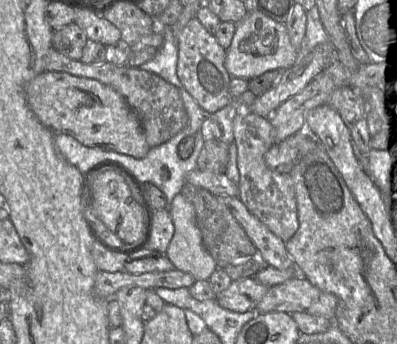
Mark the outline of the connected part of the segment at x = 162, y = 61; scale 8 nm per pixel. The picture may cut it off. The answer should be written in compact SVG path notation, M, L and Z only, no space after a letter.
M158 25L157 30L162 30L163 32L163 45L154 58L142 64L138 68L160 76L174 85L177 89L184 88L177 75L177 39L174 37L171 27L161 28Z

